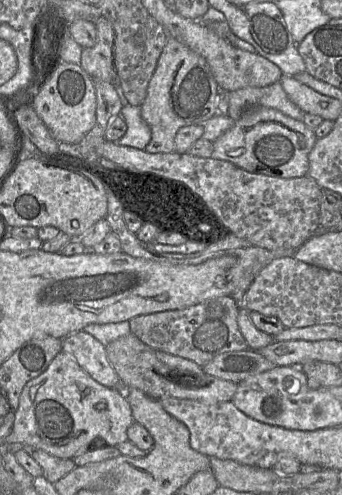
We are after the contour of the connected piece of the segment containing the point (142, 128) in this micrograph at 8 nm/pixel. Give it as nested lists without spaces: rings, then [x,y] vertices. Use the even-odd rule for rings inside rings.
[[[124,100],[123,104],[120,115],[127,124],[127,131],[121,139],[115,142],[122,146],[143,150],[151,140],[151,129],[142,118],[140,106],[127,104]]]

